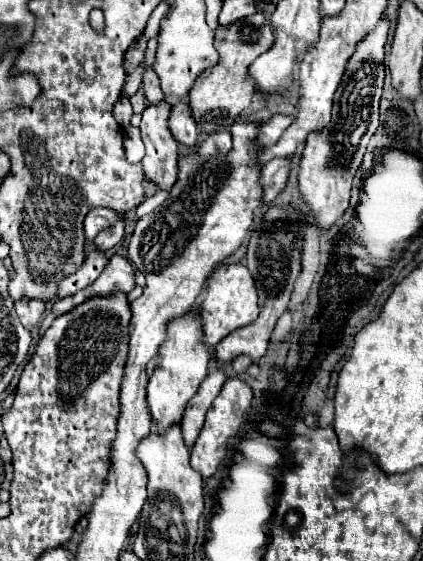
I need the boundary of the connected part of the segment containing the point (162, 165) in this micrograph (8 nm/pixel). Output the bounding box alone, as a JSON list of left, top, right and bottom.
[142,104,178,190]

